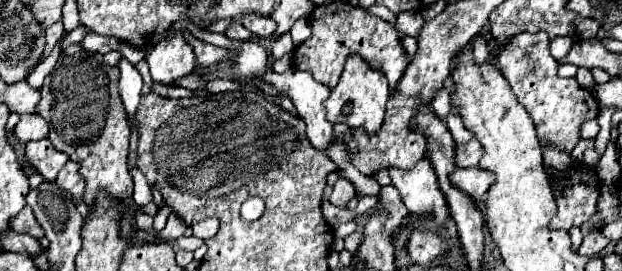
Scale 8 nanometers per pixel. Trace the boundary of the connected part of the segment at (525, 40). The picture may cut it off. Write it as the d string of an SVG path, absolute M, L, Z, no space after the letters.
M520 33L518 37L514 37L514 41L510 41L510 45L506 45L506 49L498 49L498 55L494 57L494 55L490 55L482 35L476 35L472 39L472 49L474 49L476 61L490 63L504 73L504 77L512 85L516 99L526 107L526 111L534 119L540 141L550 143L548 147L542 147L544 165L560 171L560 169L570 167L570 163L572 163L570 153L578 143L580 125L588 119L598 117L598 103L590 91L586 91L578 85L576 79L560 79L556 75L558 63L550 55L548 47L550 47L550 41L548 41L546 33L534 33L534 35Z

